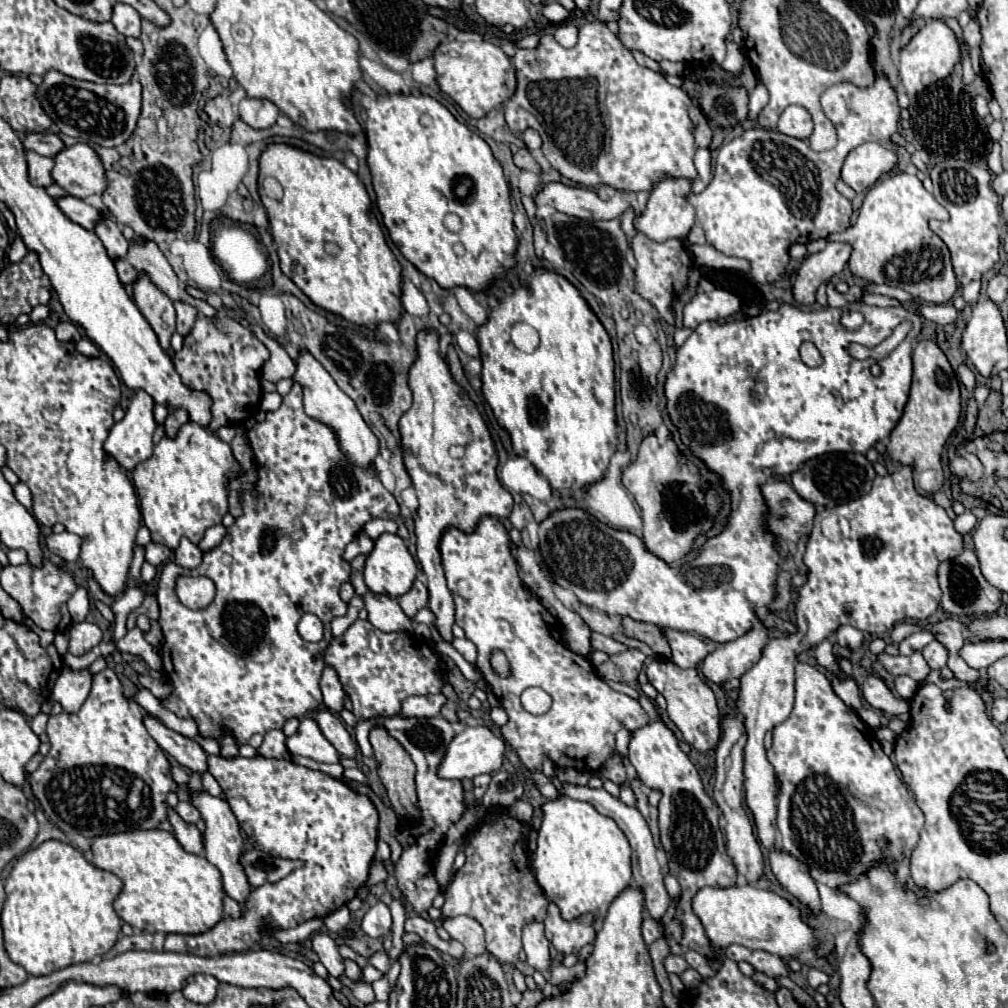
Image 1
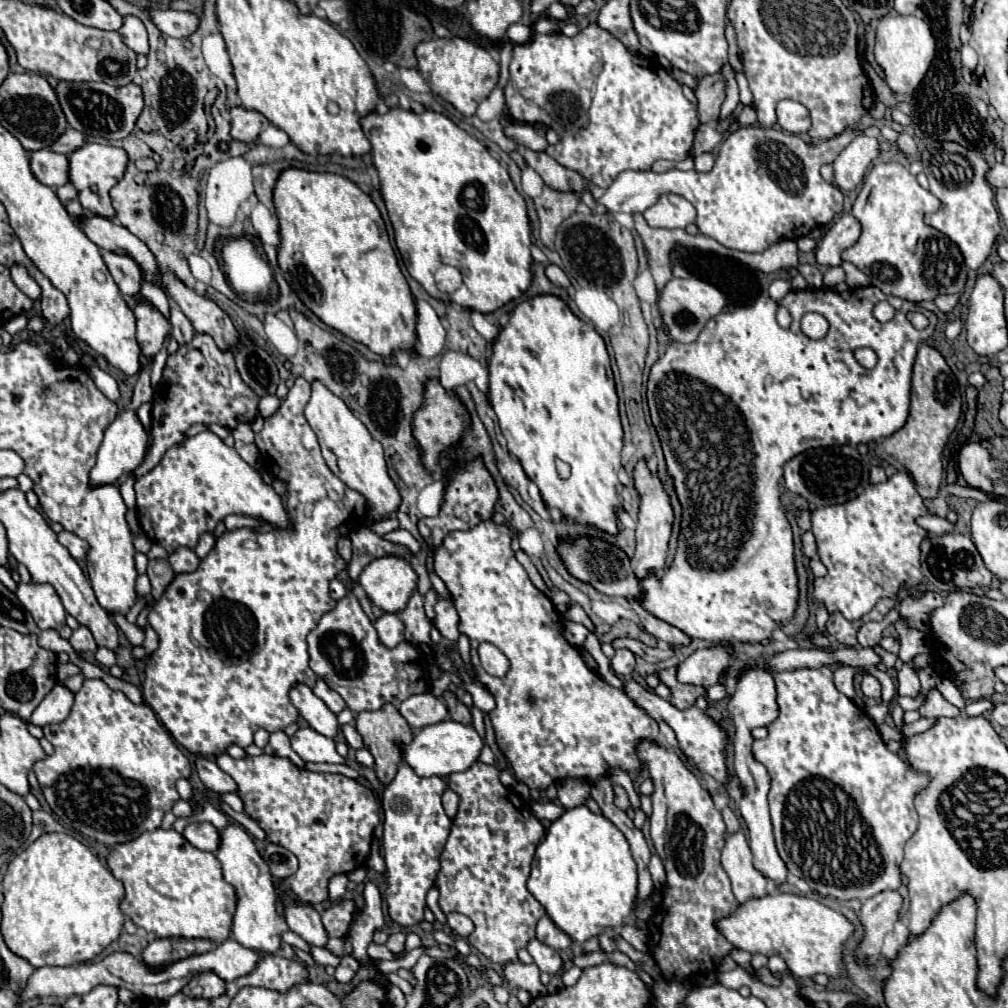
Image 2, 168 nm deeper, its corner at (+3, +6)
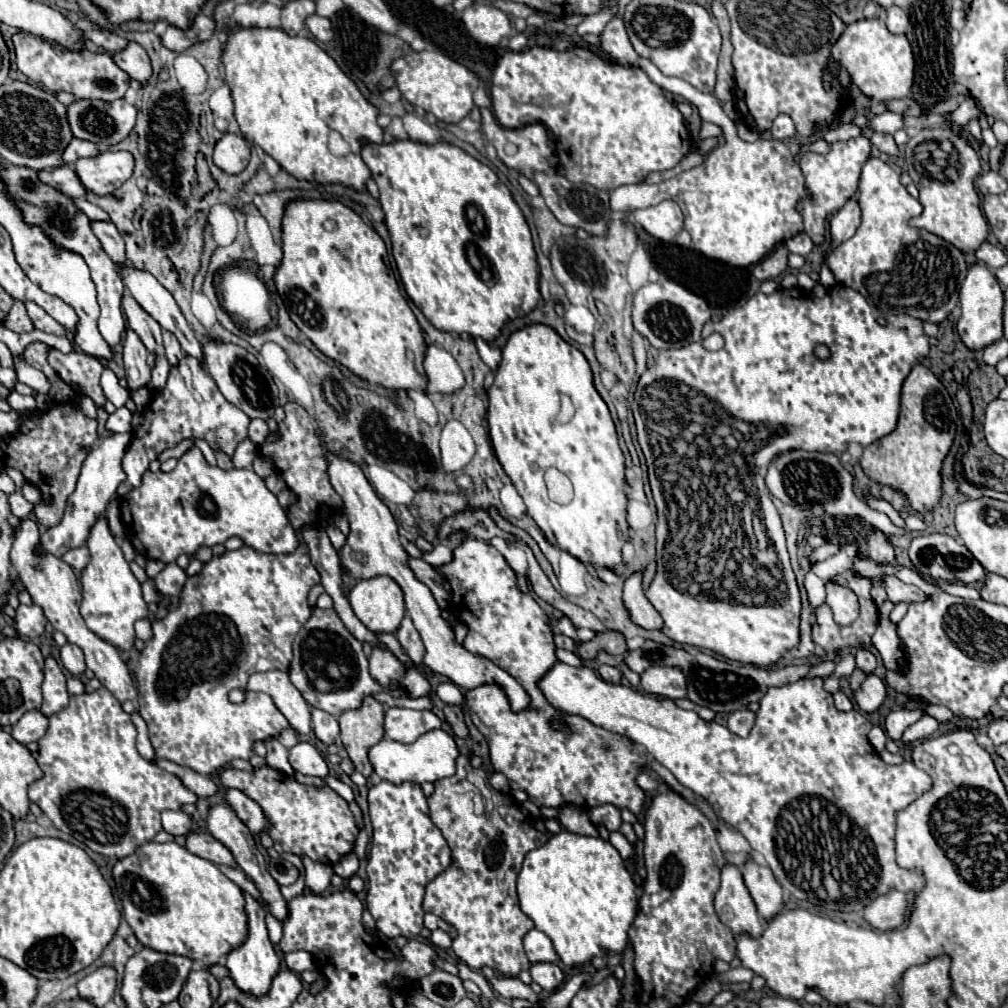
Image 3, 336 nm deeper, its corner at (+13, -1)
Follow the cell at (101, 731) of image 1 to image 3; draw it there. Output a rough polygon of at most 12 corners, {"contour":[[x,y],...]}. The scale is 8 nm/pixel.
{"contour":[[109,690],[49,716],[31,784],[59,830],[125,858],[197,802],[139,756]]}

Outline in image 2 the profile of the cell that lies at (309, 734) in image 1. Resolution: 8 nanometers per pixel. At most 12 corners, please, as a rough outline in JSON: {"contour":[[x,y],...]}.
{"contour":[[311,727],[291,737],[293,751],[303,761],[345,763],[335,741]]}

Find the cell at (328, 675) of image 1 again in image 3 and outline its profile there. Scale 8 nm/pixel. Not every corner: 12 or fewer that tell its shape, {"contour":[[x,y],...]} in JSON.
{"contour":[[311,708],[317,740],[339,740],[339,722],[331,714]]}

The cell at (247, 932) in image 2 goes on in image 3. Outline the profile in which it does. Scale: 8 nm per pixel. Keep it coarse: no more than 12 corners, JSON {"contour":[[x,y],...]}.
{"contour":[[249,894],[247,942],[227,956],[235,986],[263,998],[281,960]]}

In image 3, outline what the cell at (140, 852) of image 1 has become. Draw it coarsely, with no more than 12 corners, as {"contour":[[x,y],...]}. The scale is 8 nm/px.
{"contour":[[179,842],[113,868],[137,940],[219,964],[243,890]]}

